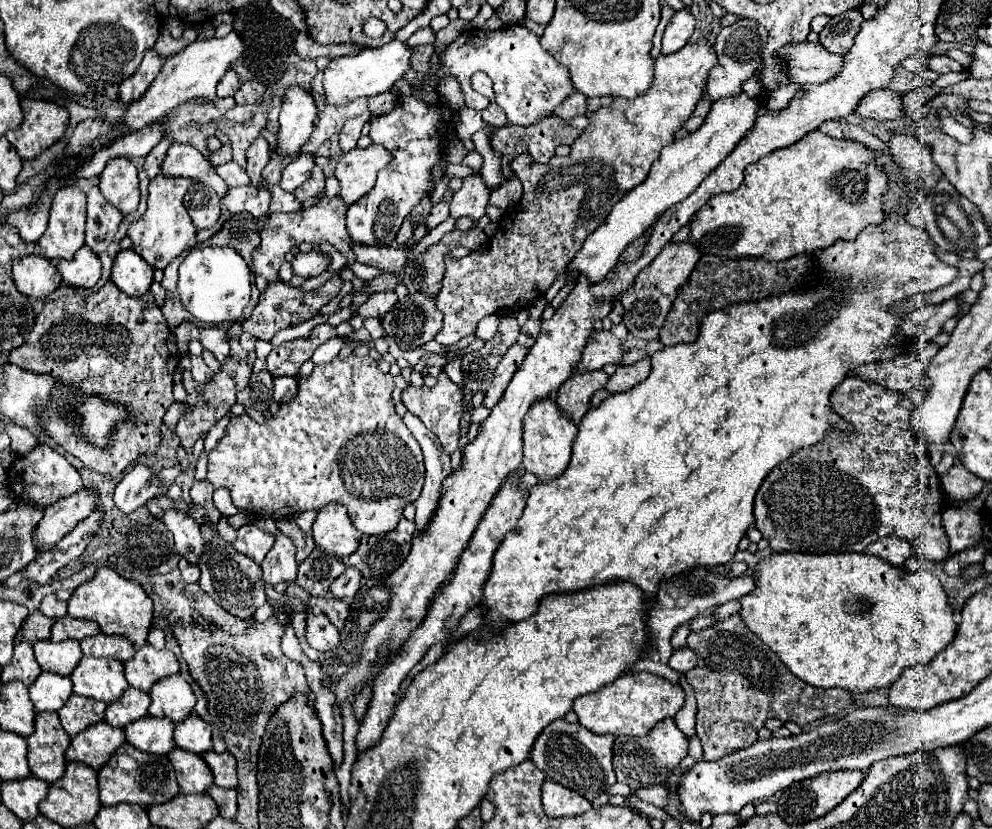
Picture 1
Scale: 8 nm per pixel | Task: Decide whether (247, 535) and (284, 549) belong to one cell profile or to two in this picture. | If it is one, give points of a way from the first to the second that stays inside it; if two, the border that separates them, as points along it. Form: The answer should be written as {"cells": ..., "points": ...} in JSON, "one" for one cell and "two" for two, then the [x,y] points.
{"cells":"two","points":[[254,523],[260,530],[272,533],[275,536],[275,544],[266,554],[261,564]]}

